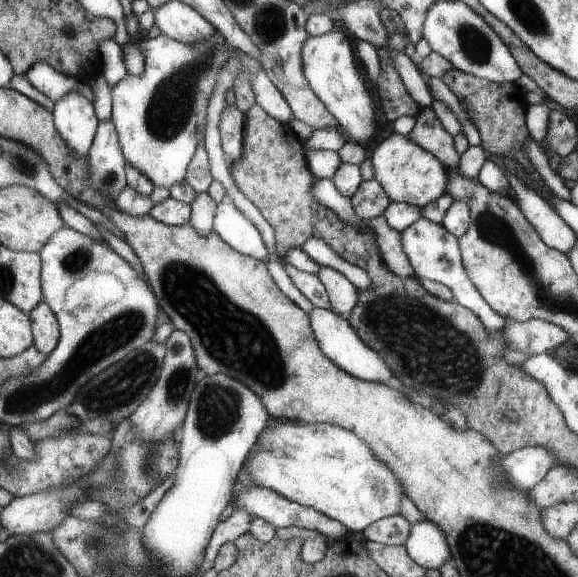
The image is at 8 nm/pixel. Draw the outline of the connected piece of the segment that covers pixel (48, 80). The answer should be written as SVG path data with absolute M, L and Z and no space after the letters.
M37 62L29 72L26 72L31 82L43 90L45 94L51 96L55 102L61 102L63 98L67 98L71 92L81 92L89 102L93 103L95 94L89 88L89 83L83 82L77 77L70 77L59 72L49 62Z

